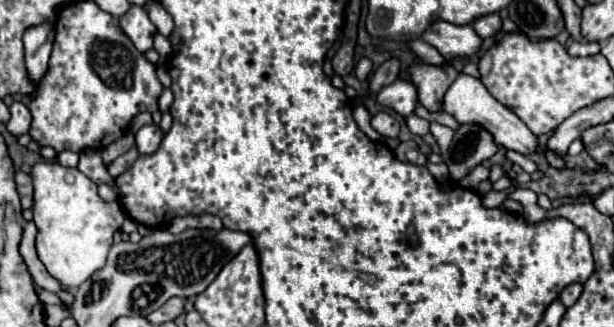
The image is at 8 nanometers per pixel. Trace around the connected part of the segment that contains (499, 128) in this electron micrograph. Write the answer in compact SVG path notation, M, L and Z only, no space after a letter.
M464 73L456 77L456 81L450 85L450 91L446 91L446 113L450 113L458 123L470 123L470 119L474 119L474 123L482 123L482 127L490 127L490 131L494 131L494 139L498 139L498 145L504 149L530 155L536 153L540 147L538 137L522 123L522 119L516 113L512 113L508 107L504 107L500 101L496 101L486 91L484 83L476 77Z

